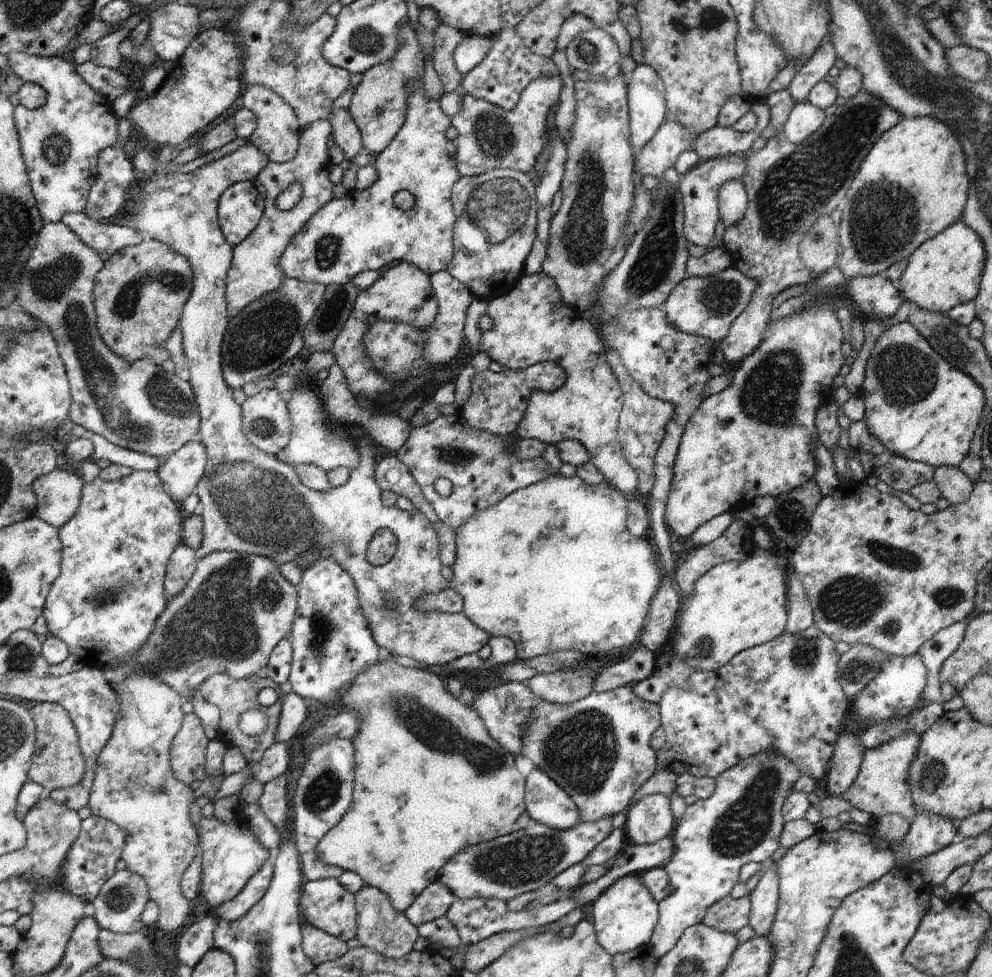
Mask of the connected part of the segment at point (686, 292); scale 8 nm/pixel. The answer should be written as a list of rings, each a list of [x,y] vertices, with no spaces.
[[[735,267],[708,278],[687,277],[670,292],[664,304],[664,314],[666,314],[668,322],[677,330],[704,337],[719,344],[728,335],[736,318],[752,302],[752,294],[756,294],[758,287],[756,279],[747,278]]]

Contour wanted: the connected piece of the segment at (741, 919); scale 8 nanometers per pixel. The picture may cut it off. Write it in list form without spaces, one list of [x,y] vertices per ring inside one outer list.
[[[730,895],[708,908],[704,924],[721,932],[734,932],[749,923],[751,903],[748,895],[738,900]]]

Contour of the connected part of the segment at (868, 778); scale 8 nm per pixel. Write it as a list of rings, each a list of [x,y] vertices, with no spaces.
[[[904,729],[896,740],[890,740],[876,748],[865,749],[858,778],[852,784],[852,788],[839,798],[850,802],[854,808],[868,814],[872,820],[884,818],[886,814],[898,814],[911,821],[917,813],[916,802],[912,798],[912,784],[908,782],[908,772],[916,758],[918,746],[920,734],[916,730]]]

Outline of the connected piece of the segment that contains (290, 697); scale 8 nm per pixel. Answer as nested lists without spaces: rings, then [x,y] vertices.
[[[288,693],[282,702],[282,712],[276,726],[275,742],[290,743],[296,737],[296,732],[308,717],[304,700],[300,695]]]

